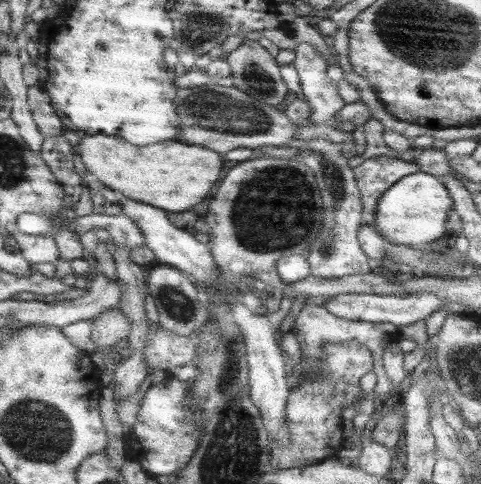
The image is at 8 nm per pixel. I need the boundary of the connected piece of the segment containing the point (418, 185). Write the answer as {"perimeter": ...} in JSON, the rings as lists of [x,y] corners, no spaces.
{"perimeter":[[[417,172],[401,178],[383,192],[376,203],[371,225],[386,243],[409,247],[425,244],[443,235],[451,205],[447,187],[437,177]]]}

